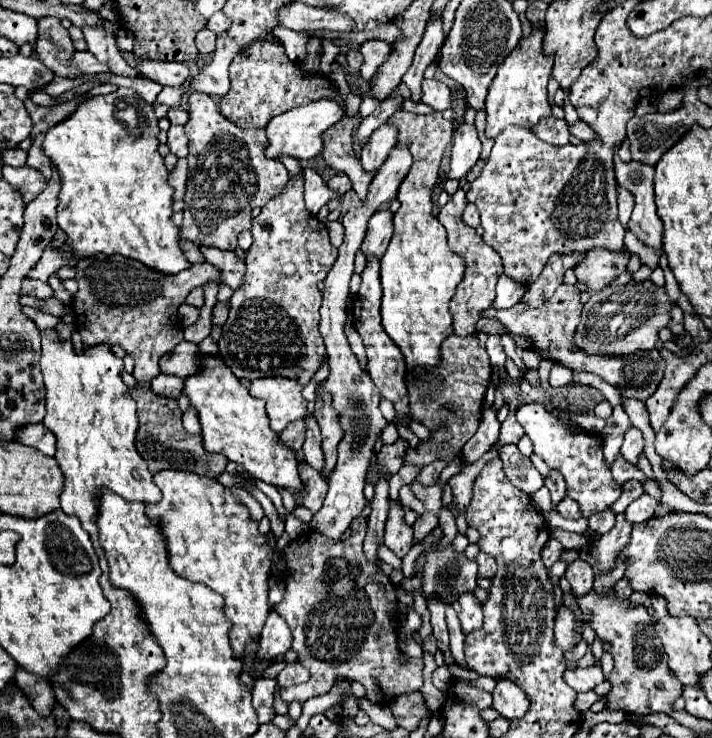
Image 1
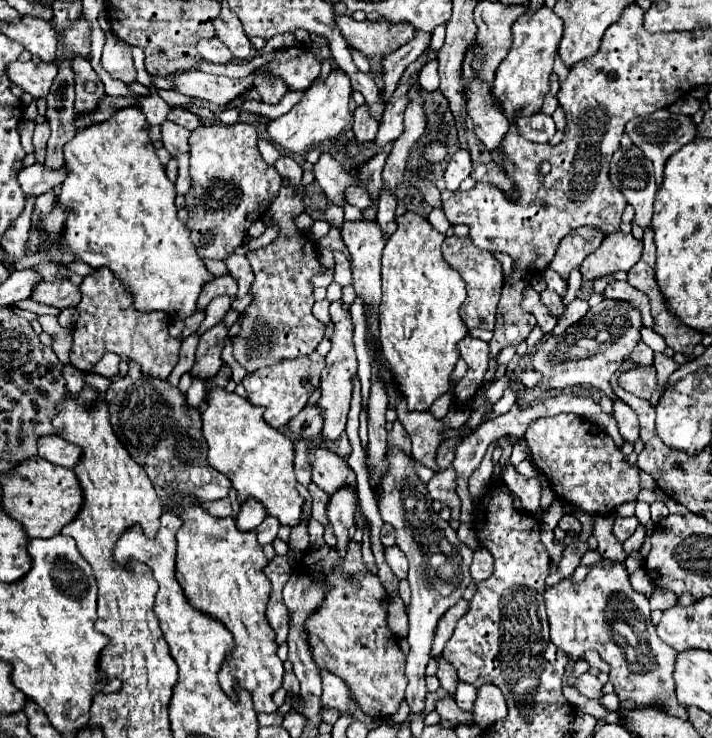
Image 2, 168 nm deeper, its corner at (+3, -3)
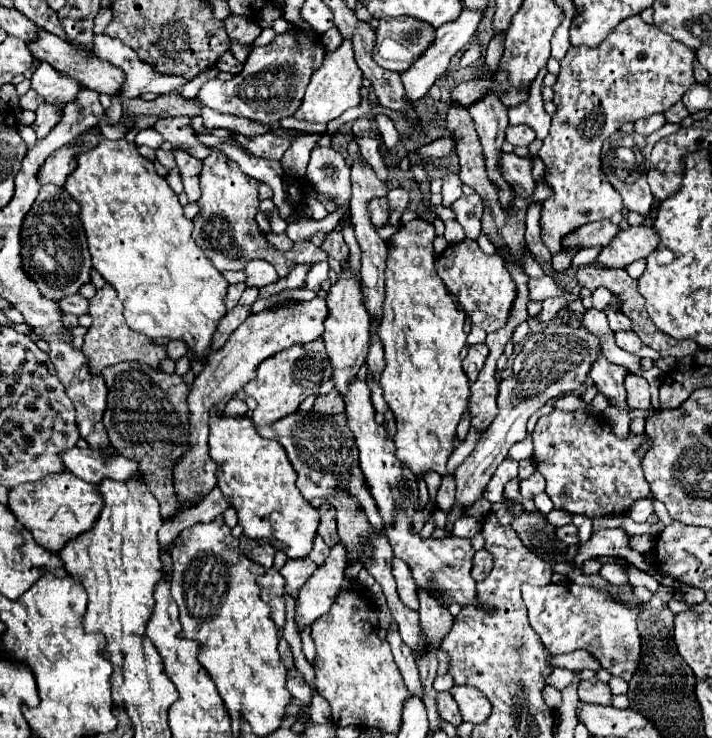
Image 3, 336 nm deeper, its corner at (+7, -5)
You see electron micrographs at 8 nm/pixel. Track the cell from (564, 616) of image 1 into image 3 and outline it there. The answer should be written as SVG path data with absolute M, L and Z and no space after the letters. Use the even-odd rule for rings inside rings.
M549 583L549 587L523 585L521 591L523 591L523 601L529 609L529 623L535 629L535 633L543 637L543 645L551 653L571 653L575 649L587 649L589 653L595 653L601 663L605 663L605 669L613 677L631 681L641 659L641 635L637 627L637 619L641 611L637 607L631 607L629 603L623 601L613 601L613 597L609 597L605 589L595 589L577 583Z

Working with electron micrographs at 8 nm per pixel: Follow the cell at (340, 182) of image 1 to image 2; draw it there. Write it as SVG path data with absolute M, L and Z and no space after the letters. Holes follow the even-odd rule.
M357 185L357 187L349 187L349 191L347 191L347 199L349 199L351 205L359 207L361 211L373 207L373 197L367 195L365 187L361 187L361 185Z

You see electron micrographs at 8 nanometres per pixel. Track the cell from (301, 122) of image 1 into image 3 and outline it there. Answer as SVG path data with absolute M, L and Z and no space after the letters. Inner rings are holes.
M345 39L337 51L333 51L325 57L321 69L317 69L317 73L313 73L313 77L307 85L305 97L303 97L299 109L295 111L293 117L299 121L311 121L311 123L329 123L329 121L341 117L343 111L359 105L359 101L361 101L361 97L359 97L361 79L363 79L363 73L355 63L351 41Z

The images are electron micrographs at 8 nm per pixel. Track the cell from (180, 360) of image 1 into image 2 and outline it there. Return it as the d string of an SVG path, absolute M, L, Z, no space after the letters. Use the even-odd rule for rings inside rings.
M219 323L217 327L213 327L201 335L199 347L197 347L197 361L195 361L191 375L201 377L201 379L209 379L209 377L217 375L217 371L223 365L221 351L225 347L227 333L229 333L229 329L225 327L225 323Z

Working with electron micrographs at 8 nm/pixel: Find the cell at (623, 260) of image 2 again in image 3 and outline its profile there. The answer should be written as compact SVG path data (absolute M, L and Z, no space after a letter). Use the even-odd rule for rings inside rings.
M629 227L625 231L619 231L617 237L601 249L597 263L609 269L625 269L633 261L653 253L657 245L659 237L653 227Z

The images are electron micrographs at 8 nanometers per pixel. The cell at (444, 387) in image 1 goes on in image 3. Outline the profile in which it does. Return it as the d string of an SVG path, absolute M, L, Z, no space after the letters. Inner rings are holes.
M469 345L469 355L463 359L463 371L465 375L469 377L469 383L475 383L483 363L485 363L485 357L487 357L489 349L487 345Z

